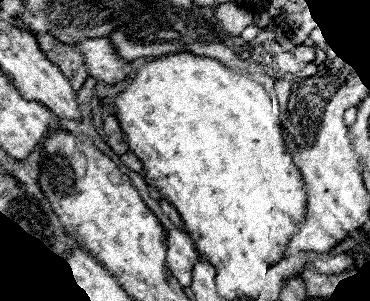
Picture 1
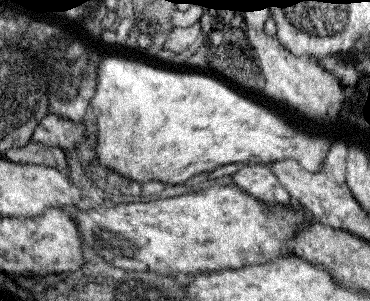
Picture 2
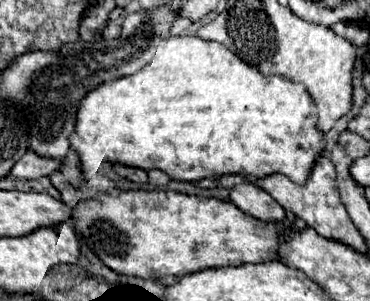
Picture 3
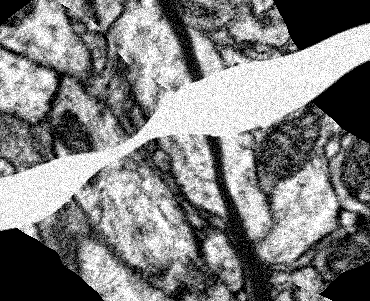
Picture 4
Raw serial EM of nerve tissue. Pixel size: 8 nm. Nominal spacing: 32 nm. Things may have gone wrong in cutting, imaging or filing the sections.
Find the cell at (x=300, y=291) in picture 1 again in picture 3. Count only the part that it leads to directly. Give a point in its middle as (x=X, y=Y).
(x=357, y=148)

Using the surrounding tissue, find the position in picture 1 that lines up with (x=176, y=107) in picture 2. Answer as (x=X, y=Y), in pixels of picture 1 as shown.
(x=205, y=124)

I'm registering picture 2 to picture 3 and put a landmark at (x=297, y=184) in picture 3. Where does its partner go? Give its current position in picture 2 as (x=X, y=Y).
(x=307, y=169)

